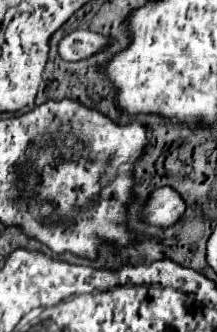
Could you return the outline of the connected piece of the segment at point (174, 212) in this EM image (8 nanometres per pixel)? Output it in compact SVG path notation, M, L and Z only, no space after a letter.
M160 188L152 192L152 198L146 202L142 216L148 224L170 226L184 214L184 200L172 188Z

